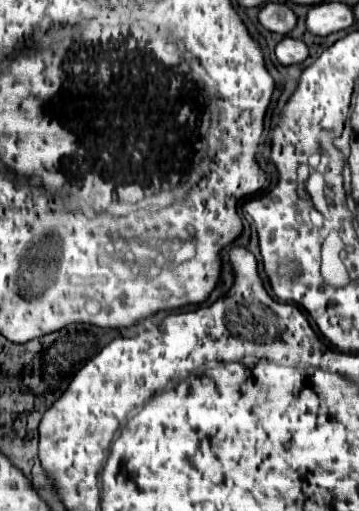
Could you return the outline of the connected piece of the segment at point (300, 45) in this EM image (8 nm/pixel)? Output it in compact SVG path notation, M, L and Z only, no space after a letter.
M286 36L282 42L278 42L276 56L284 66L300 64L308 58L308 46L302 40L294 40L294 38Z

